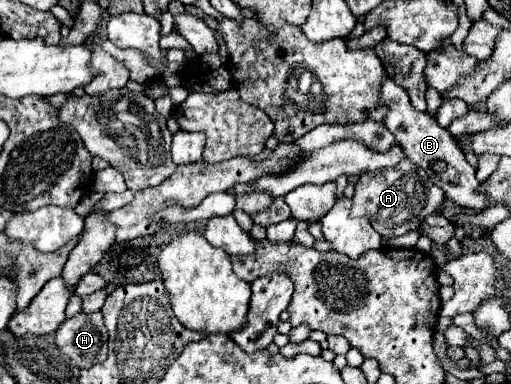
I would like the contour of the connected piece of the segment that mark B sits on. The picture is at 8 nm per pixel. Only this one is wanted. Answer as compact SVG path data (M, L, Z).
M385 77L383 83L381 83L381 103L387 107L387 115L383 119L383 123L387 125L387 129L395 135L395 139L399 141L399 145L403 147L405 155L415 163L419 165L427 175L429 179L441 187L445 191L445 195L449 199L453 199L457 205L461 207L467 207L467 209L473 209L473 211L485 211L487 207L491 207L491 199L489 195L481 193L479 191L479 181L475 177L475 169L467 163L463 151L457 147L453 135L443 129L433 115L429 113L419 113L411 101L409 101L409 95L403 87L399 87L393 79Z

